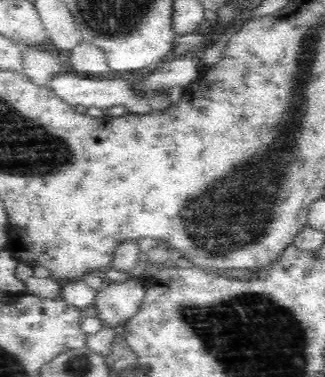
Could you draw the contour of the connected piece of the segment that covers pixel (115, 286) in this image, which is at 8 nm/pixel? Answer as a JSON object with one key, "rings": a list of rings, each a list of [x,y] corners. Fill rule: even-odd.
{"rings":[[[130,277],[121,282],[111,282],[110,285],[103,284],[101,289],[95,292],[93,304],[96,307],[96,317],[101,321],[103,327],[116,328],[125,324],[129,318],[136,315],[143,298],[141,281],[141,277]]]}

